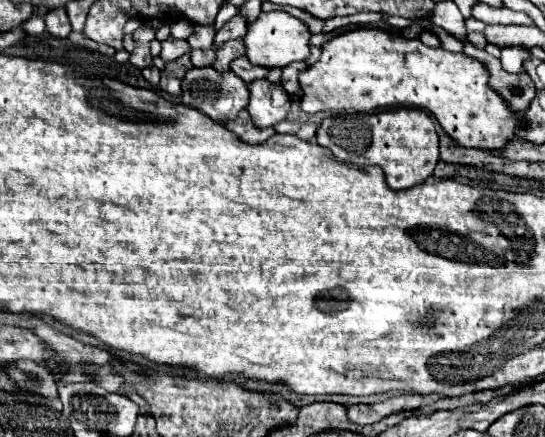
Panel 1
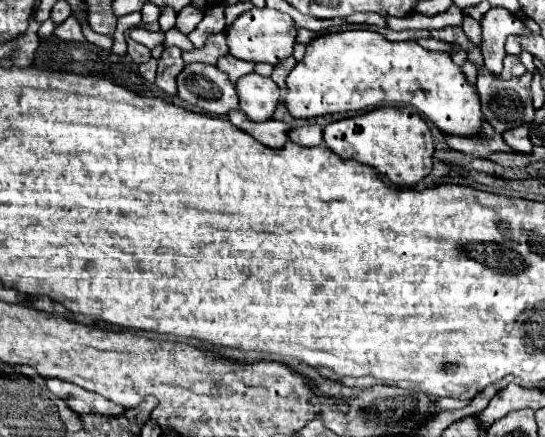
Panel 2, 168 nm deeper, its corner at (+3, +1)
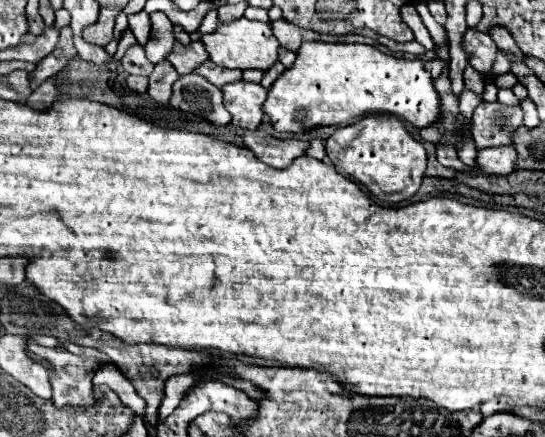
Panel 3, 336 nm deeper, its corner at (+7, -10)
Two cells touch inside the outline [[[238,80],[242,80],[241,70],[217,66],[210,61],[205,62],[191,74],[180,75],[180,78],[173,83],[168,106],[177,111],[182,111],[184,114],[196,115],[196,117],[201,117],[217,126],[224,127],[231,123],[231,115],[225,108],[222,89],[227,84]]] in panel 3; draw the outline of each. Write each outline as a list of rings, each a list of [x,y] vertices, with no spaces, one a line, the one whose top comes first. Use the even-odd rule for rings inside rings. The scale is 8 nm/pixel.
[[[210,61],[196,68],[196,73],[209,80],[210,84],[217,86],[219,89],[223,89],[223,87],[232,82],[242,80],[241,70],[217,66],[217,64]]]
[[[193,71],[180,75],[173,83],[168,106],[184,114],[196,115],[208,122],[224,127],[231,123],[226,110],[222,89],[210,84],[209,80]]]

